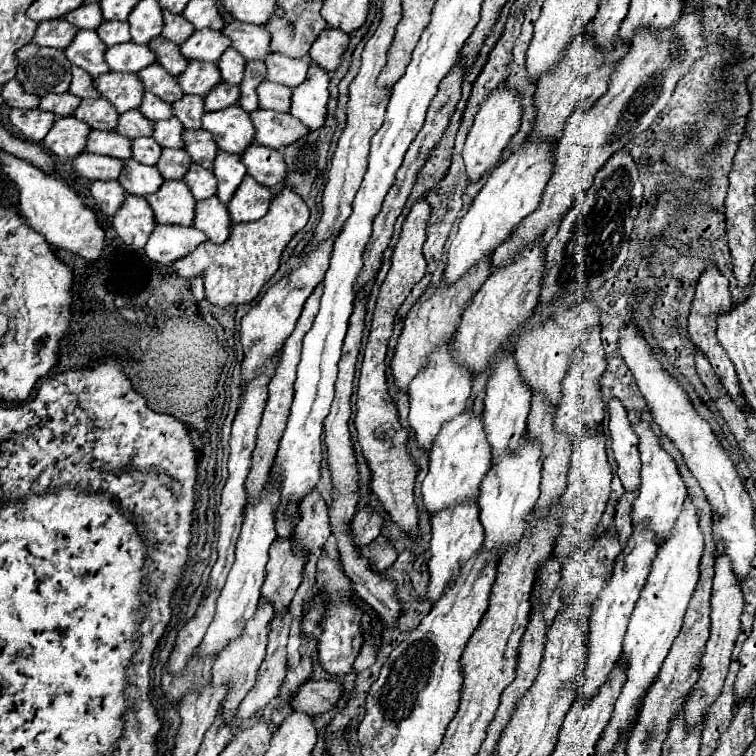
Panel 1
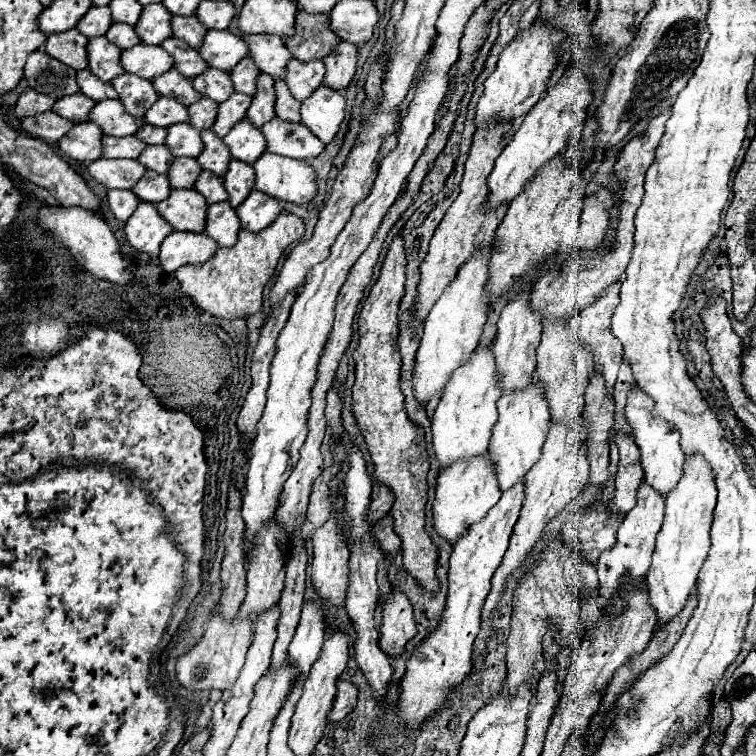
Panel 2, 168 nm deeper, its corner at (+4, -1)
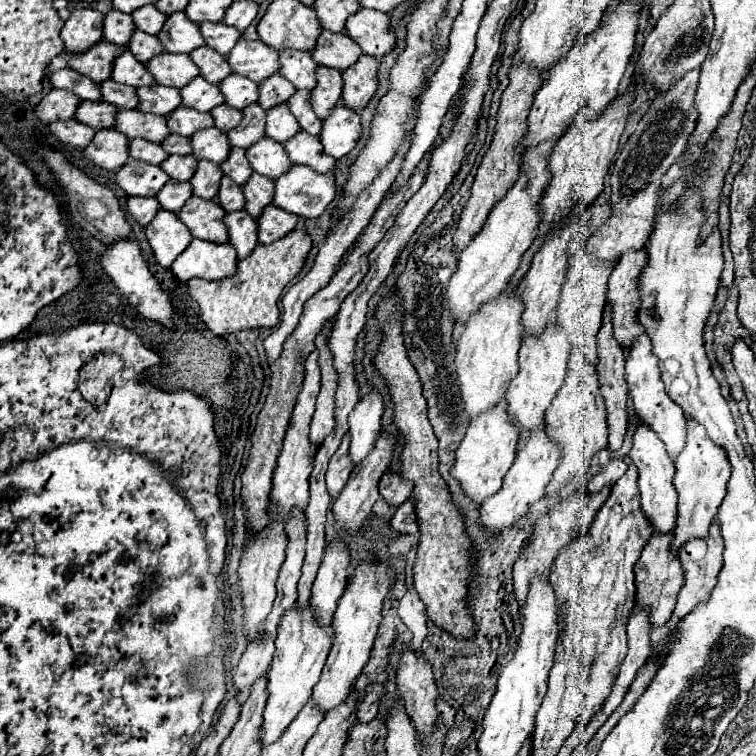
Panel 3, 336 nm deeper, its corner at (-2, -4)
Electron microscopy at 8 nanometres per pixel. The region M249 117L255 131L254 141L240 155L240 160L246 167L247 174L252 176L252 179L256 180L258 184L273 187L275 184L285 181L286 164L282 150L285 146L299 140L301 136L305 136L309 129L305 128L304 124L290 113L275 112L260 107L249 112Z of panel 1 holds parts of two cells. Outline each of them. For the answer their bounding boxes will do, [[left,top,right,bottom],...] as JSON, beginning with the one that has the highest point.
[[249,108,309,150],[240,142,286,187]]

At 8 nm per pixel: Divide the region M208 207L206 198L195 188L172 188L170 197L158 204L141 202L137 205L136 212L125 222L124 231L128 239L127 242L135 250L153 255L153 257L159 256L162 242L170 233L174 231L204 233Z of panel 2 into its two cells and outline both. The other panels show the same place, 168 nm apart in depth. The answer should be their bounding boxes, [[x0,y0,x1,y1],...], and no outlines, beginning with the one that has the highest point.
[[157,188,208,233],[125,202,175,257]]

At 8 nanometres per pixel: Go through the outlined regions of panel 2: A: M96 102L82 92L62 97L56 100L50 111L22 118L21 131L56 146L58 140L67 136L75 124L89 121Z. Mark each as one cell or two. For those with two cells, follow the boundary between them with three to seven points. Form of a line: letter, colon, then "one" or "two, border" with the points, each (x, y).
A: two, border (50, 110), (58, 112), (74, 124)

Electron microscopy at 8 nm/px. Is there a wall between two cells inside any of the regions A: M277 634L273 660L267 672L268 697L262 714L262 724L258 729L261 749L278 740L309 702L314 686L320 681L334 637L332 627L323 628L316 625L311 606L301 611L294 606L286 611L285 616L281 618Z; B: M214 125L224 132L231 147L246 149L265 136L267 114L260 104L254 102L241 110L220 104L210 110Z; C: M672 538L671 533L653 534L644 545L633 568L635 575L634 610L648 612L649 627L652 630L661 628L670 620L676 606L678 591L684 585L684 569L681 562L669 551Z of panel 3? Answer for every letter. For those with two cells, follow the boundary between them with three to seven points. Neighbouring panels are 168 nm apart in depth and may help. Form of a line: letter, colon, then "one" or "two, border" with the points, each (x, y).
A: one
B: two, border (241, 110), (240, 121), (225, 133)
C: one

